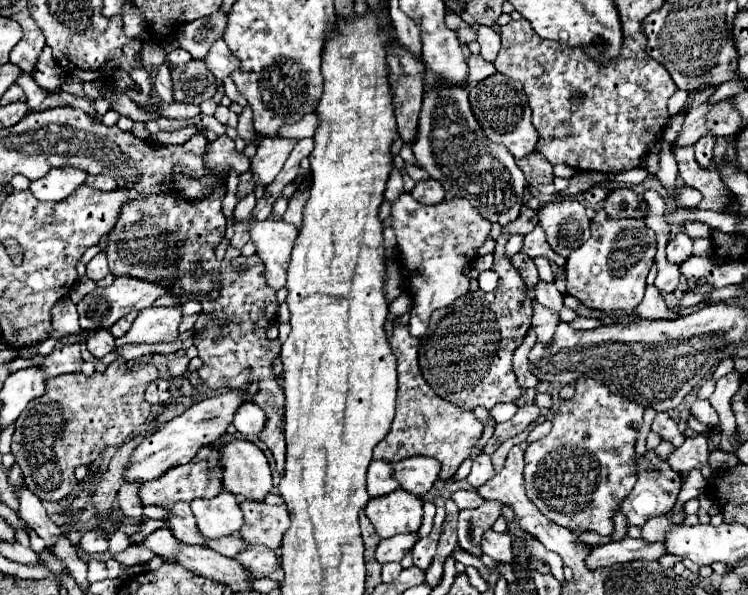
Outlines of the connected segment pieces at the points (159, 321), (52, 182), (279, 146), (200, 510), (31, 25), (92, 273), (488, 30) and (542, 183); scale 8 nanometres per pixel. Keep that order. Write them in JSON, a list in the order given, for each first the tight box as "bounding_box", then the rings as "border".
[{"bounding_box":[116,305,182,345],"border":[[[182,305],[148,307],[138,313],[130,331],[124,337],[116,339],[116,345],[176,341],[180,323],[182,323]]]},{"bounding_box":[30,167,86,201],"border":[[[58,167],[48,171],[44,179],[30,181],[30,191],[40,201],[62,201],[66,199],[78,185],[84,183],[86,171],[80,171],[78,167]]]},{"bounding_box":[250,137,296,185],"border":[[[262,137],[256,147],[256,155],[250,159],[252,181],[256,185],[260,183],[270,185],[276,179],[276,175],[282,171],[282,165],[288,159],[294,145],[296,145],[296,139]]]},{"bounding_box":[192,491,244,539],"border":[[[220,491],[214,499],[194,499],[192,511],[202,535],[208,539],[234,535],[244,523],[240,505],[228,491]]]},{"bounding_box":[10,9,44,73],"border":[[[24,9],[18,15],[14,15],[12,19],[16,19],[22,29],[24,29],[24,37],[20,39],[20,43],[12,49],[10,53],[10,63],[18,65],[22,71],[26,73],[34,73],[36,71],[36,63],[38,63],[38,55],[42,53],[44,47],[44,35],[40,31],[40,27],[36,27],[36,21],[32,19],[24,19],[30,17],[30,11]]]},{"bounding_box":[86,251,110,281],"border":[[[100,251],[100,253],[86,265],[86,277],[98,281],[98,279],[104,279],[108,273],[110,273],[110,269],[108,269],[108,261],[106,261],[106,253]]]},{"bounding_box":[478,27,500,61],"border":[[[480,27],[478,29],[478,43],[480,43],[480,55],[486,61],[494,61],[500,51],[500,33],[492,27]]]},{"bounding_box":[516,151,556,193],"border":[[[534,151],[532,155],[524,157],[524,159],[516,159],[518,167],[524,171],[528,185],[536,187],[540,193],[556,193],[554,187],[554,173],[552,173],[552,165],[548,163],[548,159],[544,159],[544,155],[540,155],[538,151]]]}]

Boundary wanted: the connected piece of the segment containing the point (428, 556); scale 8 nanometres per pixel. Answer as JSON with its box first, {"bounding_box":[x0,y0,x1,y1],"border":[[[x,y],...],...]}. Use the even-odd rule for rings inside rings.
{"bounding_box":[412,507,444,571],"border":[[[438,507],[436,517],[434,517],[434,527],[432,527],[430,535],[418,539],[416,545],[412,547],[412,559],[414,559],[414,565],[420,567],[422,571],[426,571],[426,569],[430,567],[432,557],[436,555],[436,545],[438,545],[440,533],[442,533],[442,523],[444,523],[444,507]]]}

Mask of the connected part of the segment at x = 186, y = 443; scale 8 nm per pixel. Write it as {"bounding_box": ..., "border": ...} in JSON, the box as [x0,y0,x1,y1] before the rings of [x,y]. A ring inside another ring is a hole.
{"bounding_box":[124,383,258,483],"border":[[[250,383],[248,391],[226,391],[226,393],[220,393],[220,395],[214,395],[214,397],[208,397],[190,405],[180,417],[174,417],[172,421],[162,425],[154,435],[144,439],[144,443],[132,453],[124,479],[144,483],[144,481],[156,479],[158,475],[162,475],[174,465],[182,465],[194,459],[200,447],[216,443],[226,433],[226,427],[234,421],[234,413],[238,411],[240,403],[246,401],[246,395],[256,395],[256,391],[258,391],[258,385]]]}

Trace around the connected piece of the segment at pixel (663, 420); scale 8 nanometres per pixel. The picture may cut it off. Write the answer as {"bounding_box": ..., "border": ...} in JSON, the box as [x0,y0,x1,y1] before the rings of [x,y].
{"bounding_box":[652,413,684,447],"border":[[[656,413],[652,421],[652,431],[656,431],[662,439],[668,439],[670,443],[674,443],[674,447],[680,447],[684,443],[684,435],[678,431],[676,423],[670,419],[668,413]]]}

